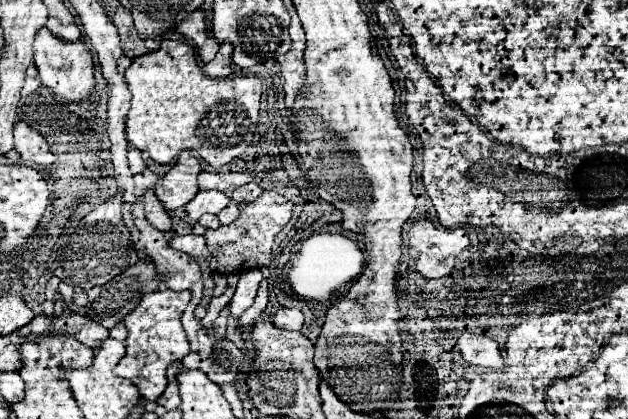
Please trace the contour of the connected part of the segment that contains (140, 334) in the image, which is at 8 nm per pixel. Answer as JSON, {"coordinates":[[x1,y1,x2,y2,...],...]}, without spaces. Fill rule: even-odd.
{"coordinates":[[156,290,146,296,142,296,140,304,122,320,128,336,124,340,126,344,126,356,118,362,114,368,114,374,120,378,130,380,138,386,140,394,146,400,156,400,166,390,166,368,174,360,182,360,186,352,190,352,186,332,182,328,180,316,190,302,190,292,174,292,174,290]]}

